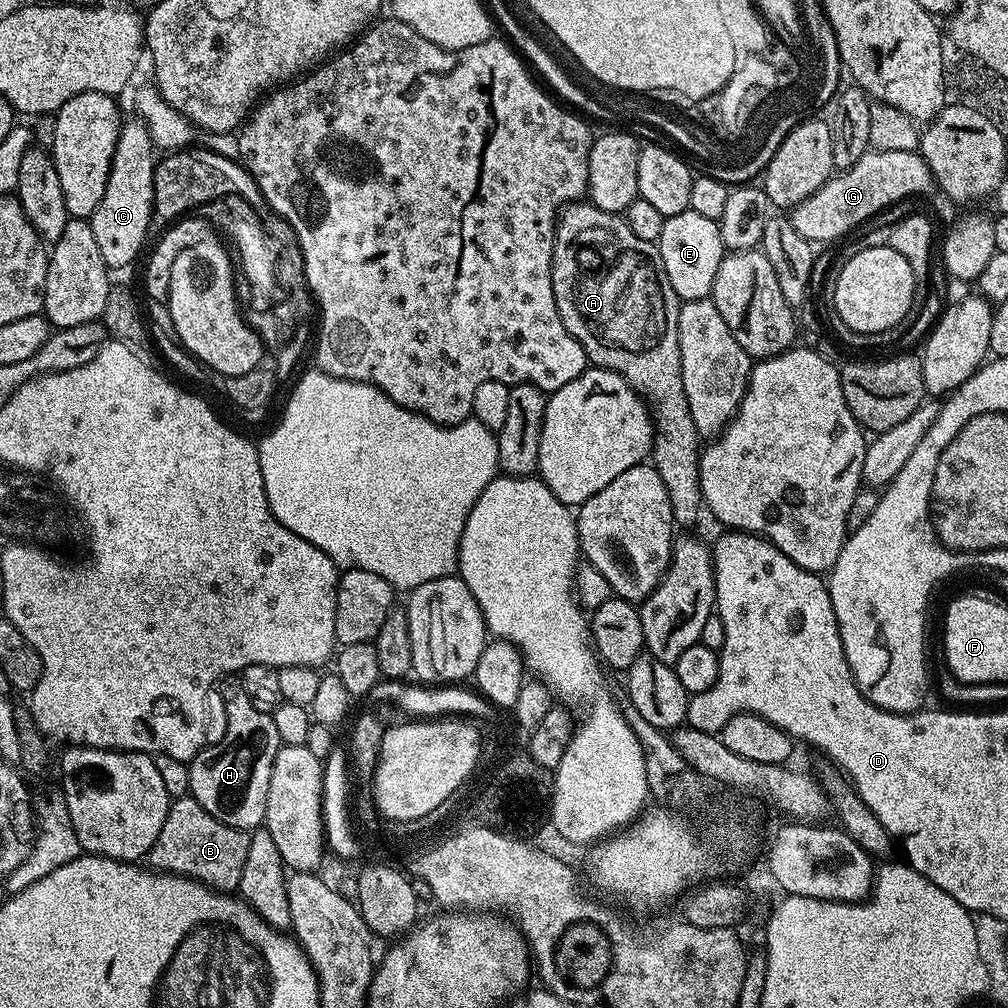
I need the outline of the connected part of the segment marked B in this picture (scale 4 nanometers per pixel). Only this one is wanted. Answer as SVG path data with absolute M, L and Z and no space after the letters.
M191 794L177 796L168 805L162 834L158 834L158 842L154 842L149 850L146 864L155 871L188 876L207 888L231 893L240 886L246 850L250 850L248 838L249 833L245 829L226 826L226 822L214 818L214 814L206 811Z

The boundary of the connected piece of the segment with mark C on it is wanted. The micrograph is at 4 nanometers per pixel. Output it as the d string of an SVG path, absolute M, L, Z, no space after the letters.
M139 118L125 119L120 125L106 190L90 217L98 254L102 254L102 262L109 270L134 263L140 251L142 256L149 243L148 227L154 206L154 170L157 159L150 131L144 121Z

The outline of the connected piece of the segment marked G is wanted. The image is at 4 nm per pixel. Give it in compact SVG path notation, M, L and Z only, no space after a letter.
M870 150L862 154L854 166L837 171L817 192L810 194L810 198L791 209L790 219L802 238L813 242L836 240L847 232L856 232L872 215L878 215L891 204L911 196L923 197L923 192L933 188L932 171L919 151Z

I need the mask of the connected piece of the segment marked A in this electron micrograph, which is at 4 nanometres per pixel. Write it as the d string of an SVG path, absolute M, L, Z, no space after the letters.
M573 202L560 209L556 221L556 241L552 247L552 293L558 306L558 314L570 330L570 334L584 347L589 365L605 368L622 378L644 397L654 425L651 463L658 470L662 482L666 482L666 494L670 494L672 519L684 530L700 516L704 495L700 489L700 454L702 438L690 418L690 406L684 397L682 386L682 358L680 357L680 331L678 314L682 303L666 278L666 266L662 266L662 254L653 241L638 238L630 230L623 215L598 210L591 202Z

